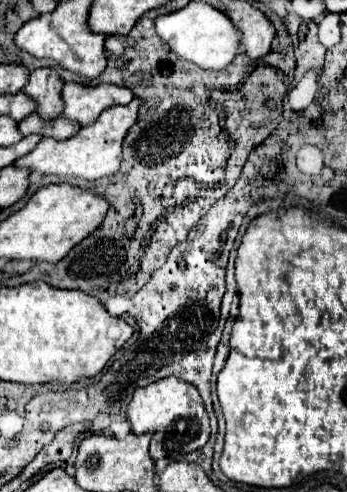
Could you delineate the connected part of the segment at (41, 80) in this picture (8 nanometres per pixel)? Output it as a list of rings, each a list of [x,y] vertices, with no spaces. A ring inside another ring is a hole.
[[[40,68],[30,74],[28,84],[24,86],[24,94],[28,94],[36,102],[36,114],[50,122],[62,112],[60,104],[60,92],[62,92],[62,82],[58,74],[50,68]]]

